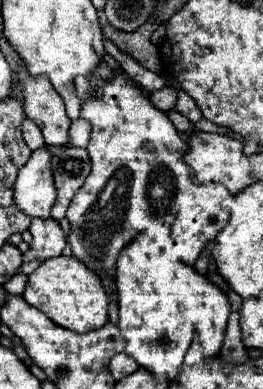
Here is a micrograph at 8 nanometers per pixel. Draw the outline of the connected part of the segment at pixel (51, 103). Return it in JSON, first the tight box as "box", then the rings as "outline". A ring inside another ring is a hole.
{"box":[18,64,72,146],"outline":[[[24,64],[20,68],[20,76],[22,78],[18,88],[24,94],[26,116],[38,124],[48,146],[68,146],[68,130],[72,120],[64,112],[64,102],[60,100],[60,94],[52,88],[46,76],[32,78],[26,72]]]}

